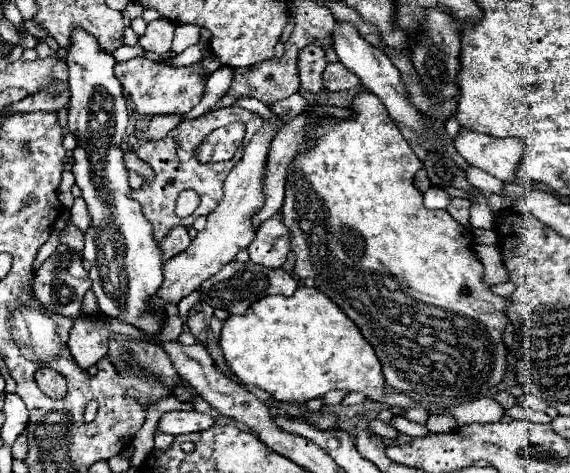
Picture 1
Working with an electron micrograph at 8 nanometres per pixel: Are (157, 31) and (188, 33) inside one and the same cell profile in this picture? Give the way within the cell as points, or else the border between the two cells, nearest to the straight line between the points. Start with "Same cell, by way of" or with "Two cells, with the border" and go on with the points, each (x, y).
Two cells, with the border (172, 50), (176, 25)

